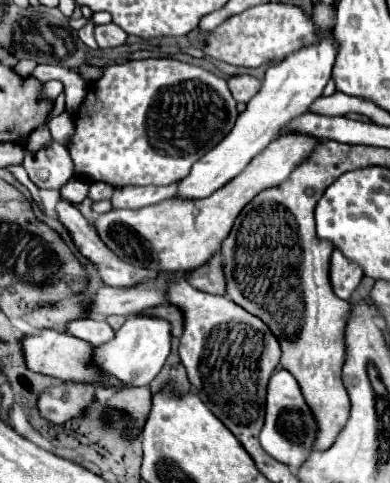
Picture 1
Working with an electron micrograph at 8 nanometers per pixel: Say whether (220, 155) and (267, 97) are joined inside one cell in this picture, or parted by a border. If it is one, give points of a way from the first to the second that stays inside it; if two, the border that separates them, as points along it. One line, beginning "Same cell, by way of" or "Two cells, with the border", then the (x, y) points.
Same cell, by way of (247, 128)

